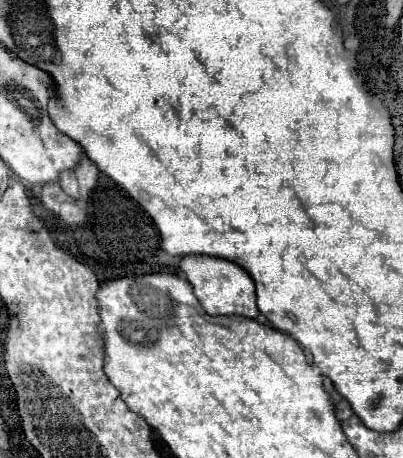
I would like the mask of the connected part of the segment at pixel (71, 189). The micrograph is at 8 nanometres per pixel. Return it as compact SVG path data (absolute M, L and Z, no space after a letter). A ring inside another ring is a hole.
M64 172L64 176L60 176L60 186L68 196L72 198L78 196L78 182L76 182L74 172Z

